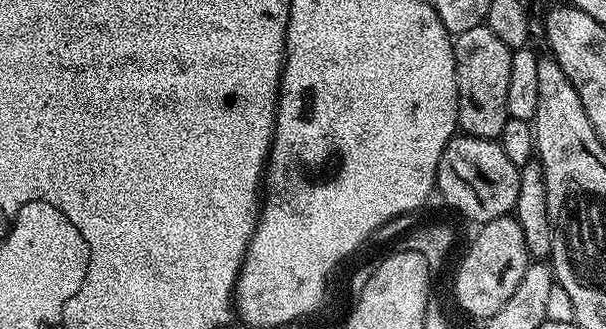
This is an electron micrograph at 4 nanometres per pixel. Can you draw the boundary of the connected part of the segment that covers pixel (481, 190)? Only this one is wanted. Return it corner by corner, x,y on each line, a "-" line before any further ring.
458,133
448,141
438,162
436,191
446,198
448,206
455,207
474,225
491,223
513,212
520,193
519,170
508,161
501,142

